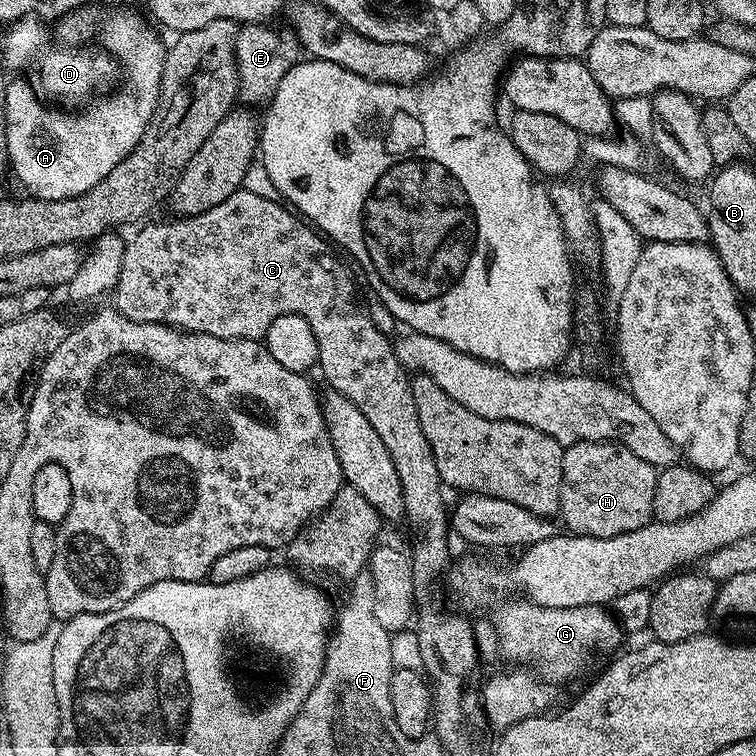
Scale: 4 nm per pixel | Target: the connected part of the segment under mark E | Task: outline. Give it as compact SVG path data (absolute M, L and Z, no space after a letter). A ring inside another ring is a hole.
M271 23L262 24L245 24L237 27L236 45L234 46L234 54L236 55L236 69L238 70L238 78L240 79L240 91L238 93L241 101L245 100L245 105L256 106L252 104L267 105L271 101L272 96L278 90L278 82L282 82L282 78L286 78L286 74L299 64L302 59L302 49L300 39L296 37L295 31L291 27L288 28L271 28Z

